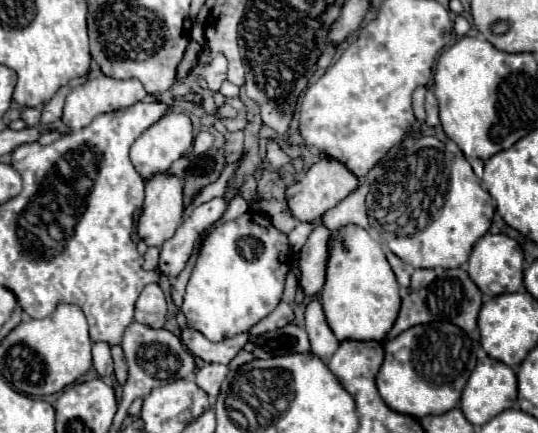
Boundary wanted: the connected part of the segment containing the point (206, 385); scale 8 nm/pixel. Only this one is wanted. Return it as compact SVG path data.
M204 364L198 372L196 372L196 384L206 390L206 394L214 400L218 396L220 384L228 374L228 366L224 364Z

